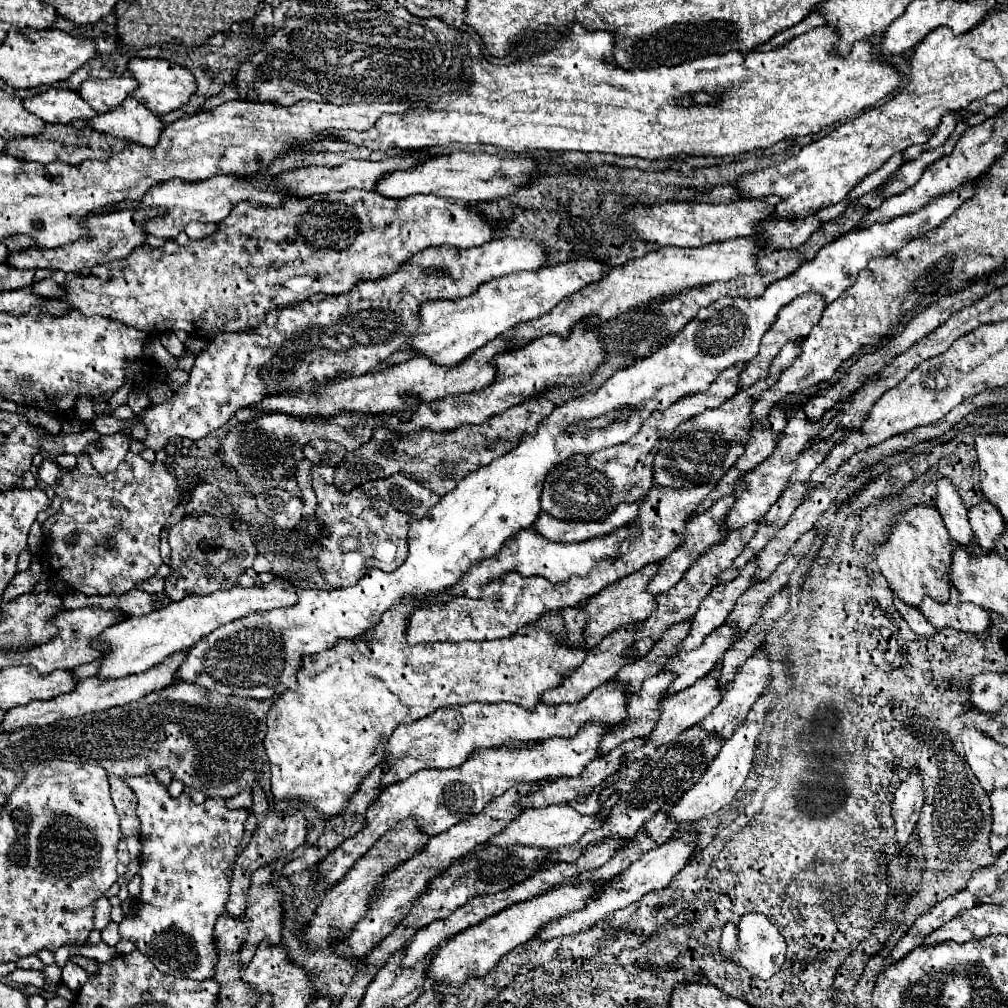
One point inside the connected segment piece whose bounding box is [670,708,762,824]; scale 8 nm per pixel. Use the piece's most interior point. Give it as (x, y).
(719, 784)

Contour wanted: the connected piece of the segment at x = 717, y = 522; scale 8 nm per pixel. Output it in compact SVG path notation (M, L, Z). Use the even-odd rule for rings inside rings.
M732 496L720 498L720 500L718 500L714 506L710 506L706 512L698 514L694 520L688 520L688 524L686 524L686 534L684 534L682 544L680 544L672 554L668 554L668 556L660 562L658 572L650 578L650 582L648 582L648 586L646 586L646 592L648 592L650 596L656 596L656 594L668 590L670 586L674 586L674 584L682 578L682 574L690 568L690 564L692 564L706 548L710 548L712 544L724 540L724 534L720 534L720 526L722 526L722 518L728 514L728 510L730 510L732 504L734 504L734 498L732 498Z

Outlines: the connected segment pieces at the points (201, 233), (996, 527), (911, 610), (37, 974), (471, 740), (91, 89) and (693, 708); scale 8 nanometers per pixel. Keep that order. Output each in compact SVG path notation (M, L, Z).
M190 222L188 226L186 226L186 234L188 234L188 238L194 238L194 240L198 240L198 238L206 238L208 234L212 234L216 230L216 224L200 224L200 222Z
M980 500L968 510L968 520L980 548L984 552L994 550L994 538L998 538L998 534L1002 534L1004 530L1004 518L1000 510L988 500Z
M894 594L894 606L918 636L930 638L930 636L934 636L938 632L938 630L934 630L934 626L930 626L930 622L926 622L926 618L922 616L922 612L916 606L910 606L910 604L902 602L900 598L896 598L896 594Z
M14 970L6 976L8 982L14 982L14 984L34 984L36 988L42 988L44 986L44 976L40 970Z
M606 682L592 690L586 698L574 704L536 704L534 710L520 708L516 704L464 704L440 708L434 714L416 720L414 724L398 726L384 750L384 762L388 764L388 772L384 774L380 788L406 780L410 774L424 768L458 768L462 766L472 752L478 748L492 746L522 746L536 740L546 738L572 738L584 724L600 722L600 724L616 724L626 718L626 694L614 686L614 682Z
M130 76L108 78L108 80L88 78L82 82L78 94L82 96L84 102L90 102L90 106L96 112L106 112L106 110L122 104L124 98L130 94L130 90L134 90L134 86L138 86L138 84Z
M714 672L706 674L706 678L700 678L694 686L686 688L686 690L680 690L678 694L672 694L670 698L664 698L660 702L660 718L658 718L658 724L656 728L652 730L652 734L646 738L644 746L640 746L638 750L630 752L624 756L624 762L626 760L638 760L638 758L646 758L650 754L654 754L658 750L658 746L662 744L670 744L680 732L692 728L694 724L698 724L706 714L710 714L710 710L720 702L722 698L722 690L714 690Z

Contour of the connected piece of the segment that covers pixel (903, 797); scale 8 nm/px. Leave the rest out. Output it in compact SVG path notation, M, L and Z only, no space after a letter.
M916 770L908 776L906 782L898 786L892 798L892 818L896 826L896 838L900 838L898 846L906 846L910 834L914 832L914 824L918 820L918 812L924 804L922 780Z

